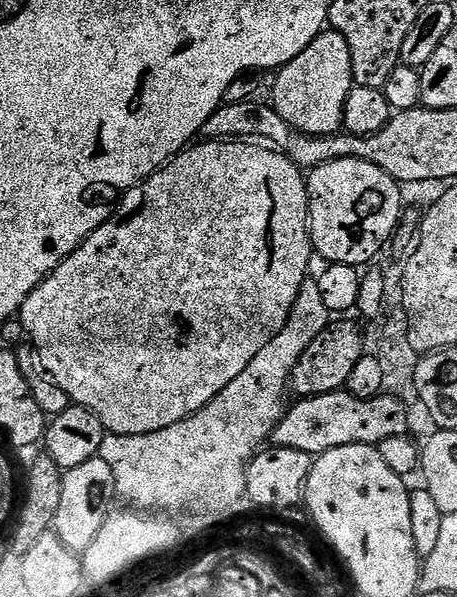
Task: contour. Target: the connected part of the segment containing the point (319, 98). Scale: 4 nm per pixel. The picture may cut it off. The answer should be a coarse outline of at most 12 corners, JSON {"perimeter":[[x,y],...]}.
{"perimeter":[[319,33],[275,77],[291,129],[341,132],[354,84],[342,34]]}

